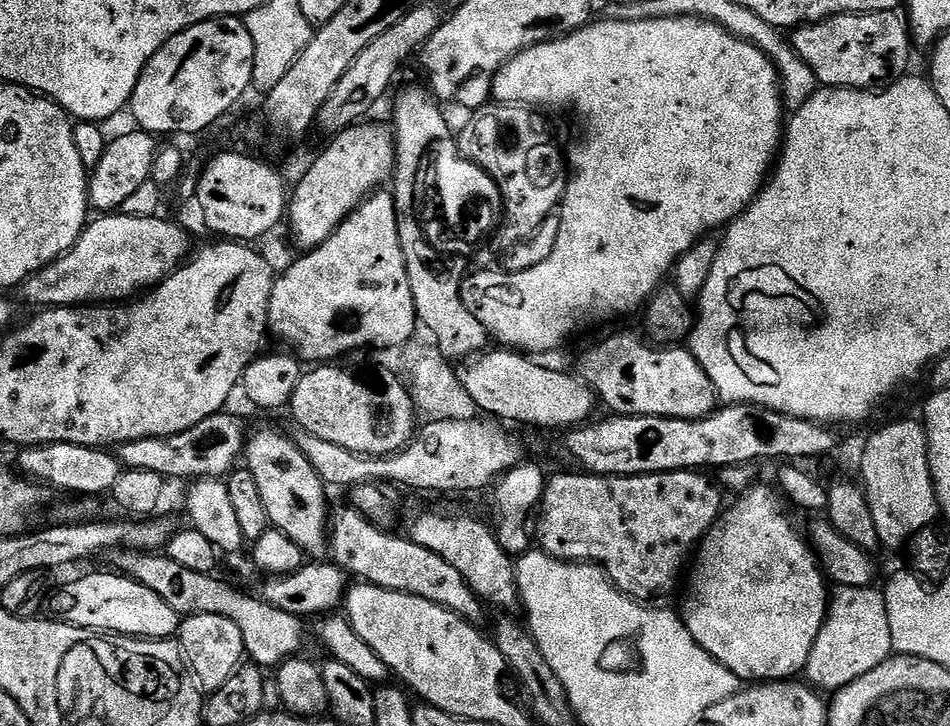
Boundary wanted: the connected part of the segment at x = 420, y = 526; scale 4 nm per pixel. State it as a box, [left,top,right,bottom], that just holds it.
[408,510,519,610]

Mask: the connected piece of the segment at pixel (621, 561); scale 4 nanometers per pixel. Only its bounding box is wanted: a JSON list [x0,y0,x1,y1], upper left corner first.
[534,470,722,602]

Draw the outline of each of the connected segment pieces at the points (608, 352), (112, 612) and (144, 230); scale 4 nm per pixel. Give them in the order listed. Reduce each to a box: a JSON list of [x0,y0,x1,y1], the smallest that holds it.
[[579,332,718,420],[46,570,182,639],[23,215,188,310]]

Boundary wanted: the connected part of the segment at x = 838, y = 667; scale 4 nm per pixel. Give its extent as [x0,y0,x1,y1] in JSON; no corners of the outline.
[804,587,892,692]

